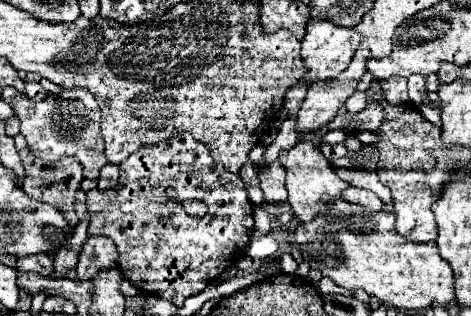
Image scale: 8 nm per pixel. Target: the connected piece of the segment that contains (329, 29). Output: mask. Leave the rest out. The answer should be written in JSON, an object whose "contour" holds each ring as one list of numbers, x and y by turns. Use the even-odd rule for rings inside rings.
{"contour":[[311,19,307,25,307,35,301,41,301,59,303,59,303,65,307,69,303,83,309,87,309,83,335,79,335,75,339,75,341,71,347,69,347,65,349,65,355,49,359,47,359,43,361,43,361,35,355,29,335,27,333,23]]}

